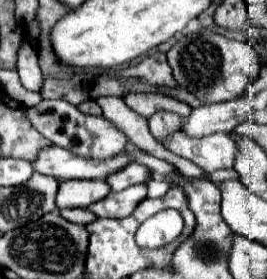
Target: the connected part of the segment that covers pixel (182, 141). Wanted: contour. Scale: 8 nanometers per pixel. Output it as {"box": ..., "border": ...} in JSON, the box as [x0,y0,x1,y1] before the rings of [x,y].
{"box":[160,131,237,173],"border":[[[177,131],[160,142],[171,152],[201,167],[205,173],[215,169],[233,169],[235,165],[237,143],[227,133],[213,133],[201,139],[191,139]]]}

